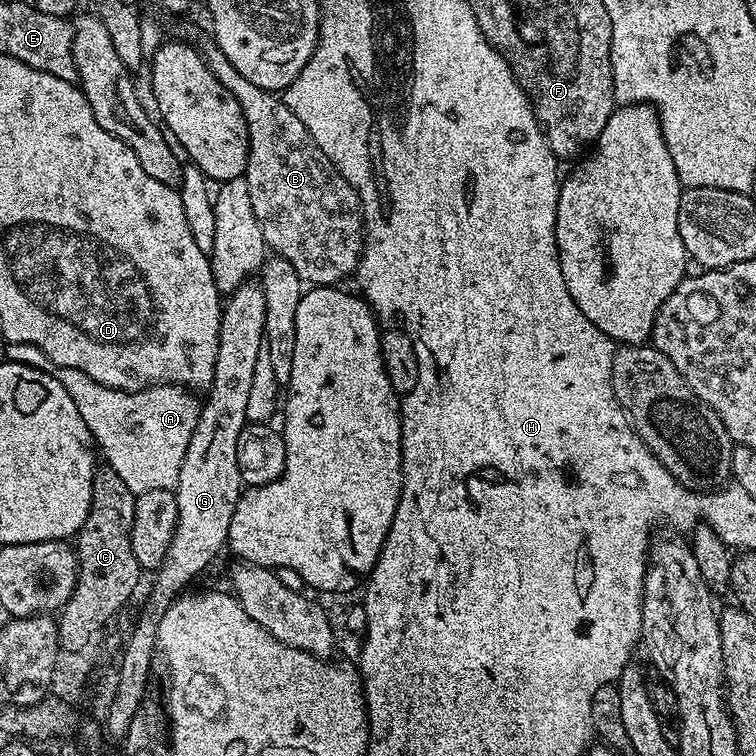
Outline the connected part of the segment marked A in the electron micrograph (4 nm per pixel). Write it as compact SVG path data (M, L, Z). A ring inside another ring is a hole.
M56 368L54 375L78 406L103 463L114 469L132 492L175 489L190 434L200 417L201 401L189 389L178 384L149 384L139 392L124 392L94 382L82 370Z

